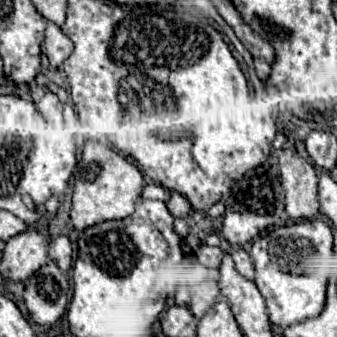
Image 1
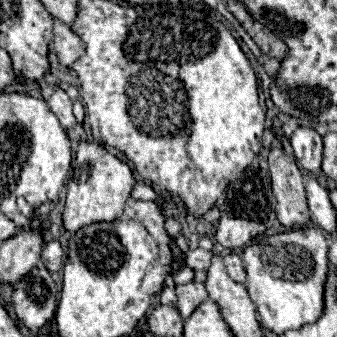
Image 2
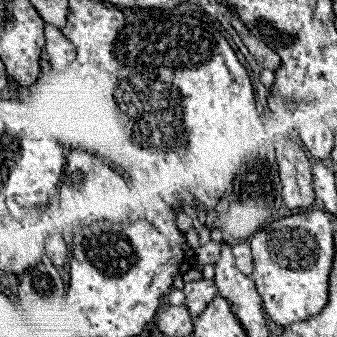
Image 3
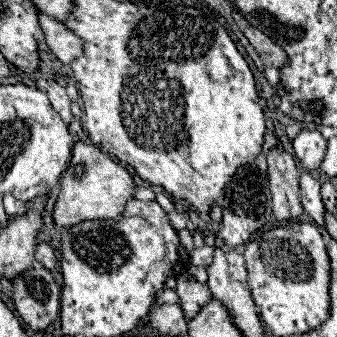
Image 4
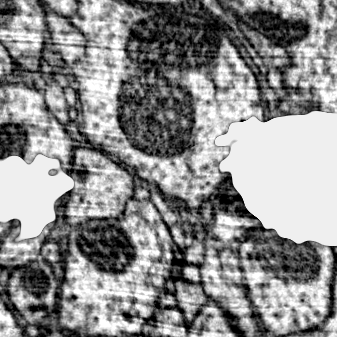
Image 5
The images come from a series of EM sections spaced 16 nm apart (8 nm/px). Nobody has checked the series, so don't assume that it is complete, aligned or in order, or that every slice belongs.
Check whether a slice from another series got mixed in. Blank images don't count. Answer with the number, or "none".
none

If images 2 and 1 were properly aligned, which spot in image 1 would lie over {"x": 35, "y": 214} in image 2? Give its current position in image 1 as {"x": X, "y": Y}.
{"x": 40, "y": 211}

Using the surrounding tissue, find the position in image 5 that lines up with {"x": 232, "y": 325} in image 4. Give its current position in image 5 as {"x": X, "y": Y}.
{"x": 228, "y": 328}

